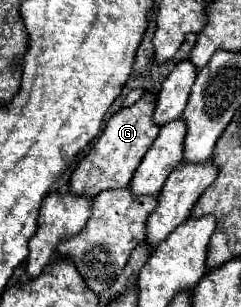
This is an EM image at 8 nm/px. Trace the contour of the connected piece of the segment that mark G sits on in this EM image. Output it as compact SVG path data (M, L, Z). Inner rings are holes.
M145 94L141 96L133 106L119 110L109 118L105 124L101 136L93 144L93 148L87 152L87 156L79 162L75 172L71 174L71 194L79 196L97 196L101 190L115 190L115 188L127 188L139 162L143 160L145 152L155 142L159 128L153 124L153 106L155 96Z

